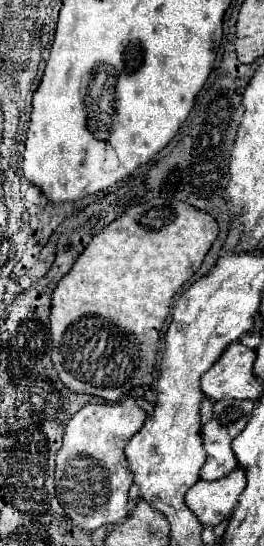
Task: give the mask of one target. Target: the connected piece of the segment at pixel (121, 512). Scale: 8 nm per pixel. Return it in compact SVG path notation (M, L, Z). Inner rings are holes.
M127 398L115 404L87 404L67 422L61 450L55 458L55 496L59 496L75 526L95 530L99 526L119 524L129 514L127 494L133 476L123 450L145 420L147 412L135 402L135 398ZM77 480L83 480L83 488L69 488L69 492L65 490L65 494L57 494L61 486L77 486Z

